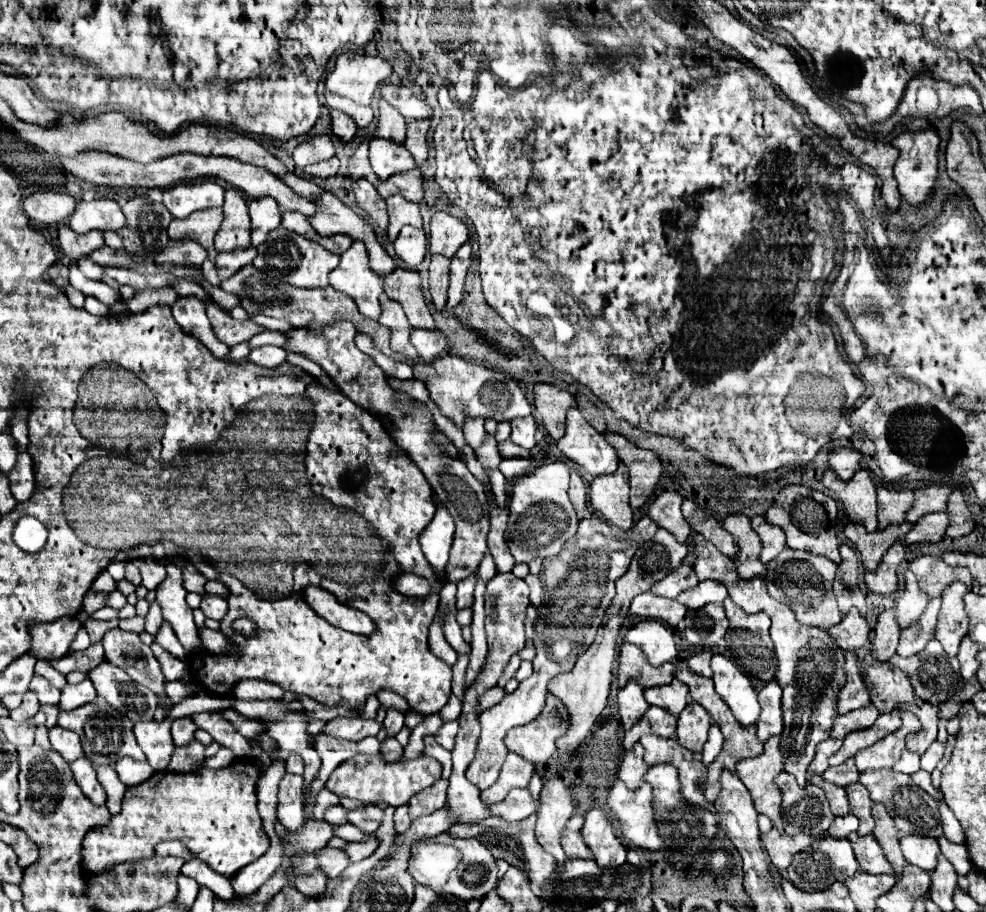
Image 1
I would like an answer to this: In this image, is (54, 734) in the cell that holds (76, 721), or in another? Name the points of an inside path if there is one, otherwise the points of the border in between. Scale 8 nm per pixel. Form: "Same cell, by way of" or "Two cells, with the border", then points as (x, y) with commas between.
Two cells, with the border (56, 725), (57, 727), (65, 728), (66, 730), (75, 732), (80, 737), (81, 745), (85, 752), (85, 757)

